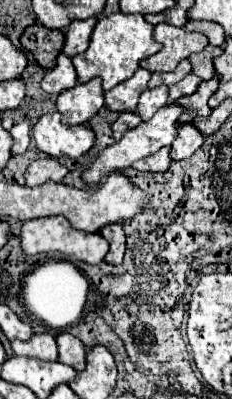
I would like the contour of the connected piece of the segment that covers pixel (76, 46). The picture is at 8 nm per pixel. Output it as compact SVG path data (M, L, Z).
M97 16L87 18L87 20L73 20L69 24L69 28L65 30L65 46L63 52L67 56L77 56L81 52L85 52L89 48L89 40L91 40L91 32L97 24Z

